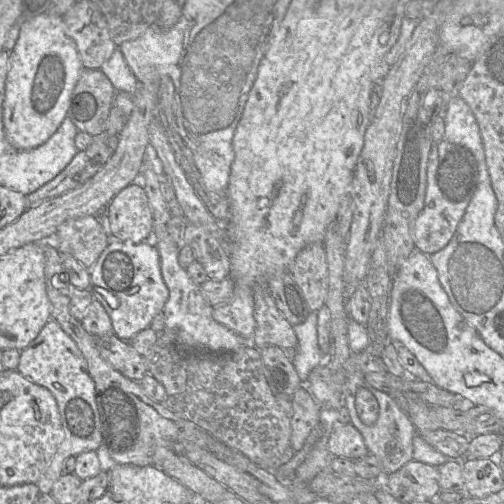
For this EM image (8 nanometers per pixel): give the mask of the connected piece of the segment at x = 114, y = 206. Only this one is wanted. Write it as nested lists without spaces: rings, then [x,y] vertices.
[[[132,183],[109,203],[106,228],[111,240],[139,244],[152,240],[152,210],[144,188]]]

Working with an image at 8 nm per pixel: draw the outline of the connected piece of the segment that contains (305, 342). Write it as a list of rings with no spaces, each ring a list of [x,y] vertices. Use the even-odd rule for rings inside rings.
[[[310,311],[305,321],[293,326],[297,336],[297,346],[288,352],[302,384],[307,381],[309,373],[323,363],[317,338],[317,311]]]

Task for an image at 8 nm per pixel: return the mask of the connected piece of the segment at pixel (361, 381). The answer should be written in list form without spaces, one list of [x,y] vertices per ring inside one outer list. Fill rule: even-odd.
[[[361,371],[349,376],[342,386],[342,394],[351,424],[362,434],[369,454],[382,462],[384,477],[413,460],[413,438],[418,432],[408,415],[388,394],[369,385]]]

